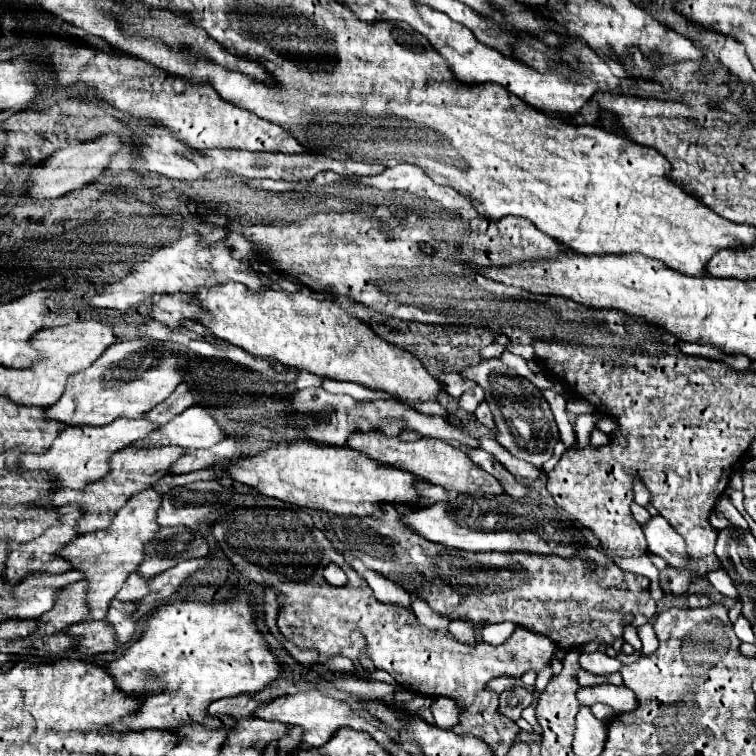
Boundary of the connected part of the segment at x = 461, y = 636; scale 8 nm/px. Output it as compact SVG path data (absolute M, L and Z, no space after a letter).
M459 618L450 621L448 630L453 630L453 636L461 642L475 642L475 630L471 628L471 622L467 618Z

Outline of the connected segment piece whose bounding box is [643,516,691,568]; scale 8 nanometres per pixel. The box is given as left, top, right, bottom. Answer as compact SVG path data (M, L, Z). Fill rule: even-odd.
M653 516L647 524L643 524L643 534L647 538L649 552L667 560L669 566L685 568L689 566L689 556L685 554L683 538L669 528L669 522L661 516Z

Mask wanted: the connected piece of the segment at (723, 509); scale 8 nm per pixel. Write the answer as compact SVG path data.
M727 492L723 493L721 498L719 498L715 510L722 513L733 525L739 526L739 528L744 530L749 529L747 521L733 506Z

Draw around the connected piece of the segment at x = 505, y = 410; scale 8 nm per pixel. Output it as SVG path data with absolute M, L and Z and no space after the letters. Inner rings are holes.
M483 360L481 364L467 368L461 374L483 388L485 400L493 412L493 420L497 428L495 440L505 450L535 466L541 466L545 460L551 458L553 448L559 442L559 430L549 410L549 404L539 388L535 388L529 380L521 378L515 370L511 370L501 360Z

